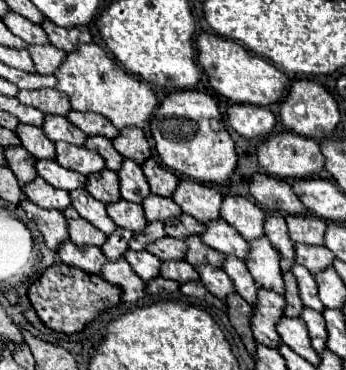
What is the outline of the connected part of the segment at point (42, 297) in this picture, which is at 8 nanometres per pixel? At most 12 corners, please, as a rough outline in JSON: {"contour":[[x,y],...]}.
{"contour":[[68,264],[28,290],[38,318],[82,332],[122,290]]}

